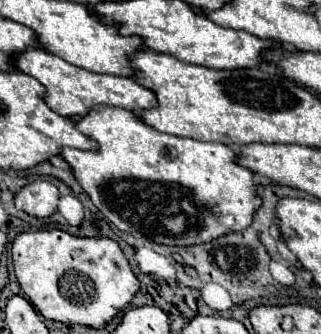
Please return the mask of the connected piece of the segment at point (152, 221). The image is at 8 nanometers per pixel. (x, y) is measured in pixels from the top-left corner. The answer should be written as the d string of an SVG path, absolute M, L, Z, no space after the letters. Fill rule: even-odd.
M94 107L84 119L76 121L76 127L98 143L98 151L64 147L62 157L72 167L92 203L120 231L134 233L134 229L138 229L146 239L164 245L200 245L246 229L262 205L254 171L242 167L238 163L240 153L226 143L204 143L160 133L146 125L134 111L118 107Z

